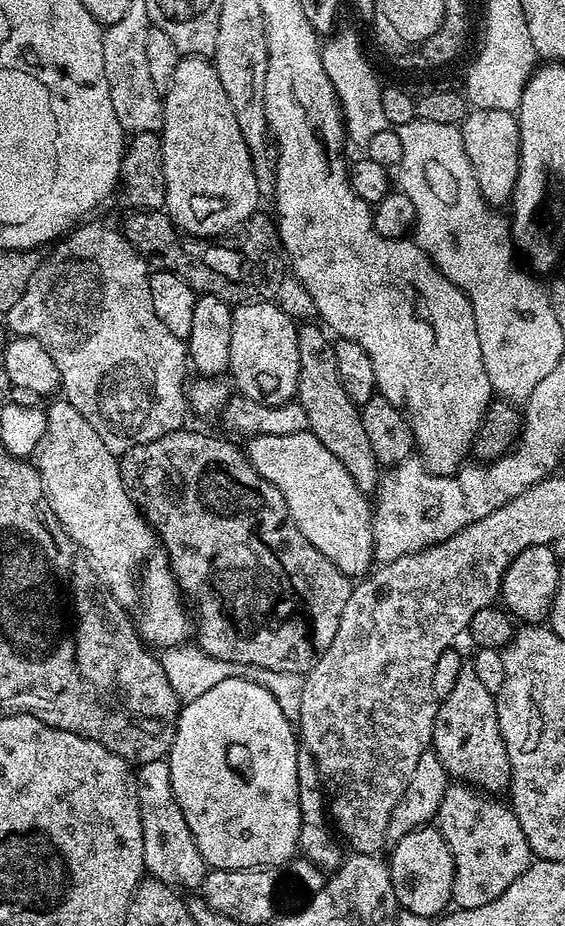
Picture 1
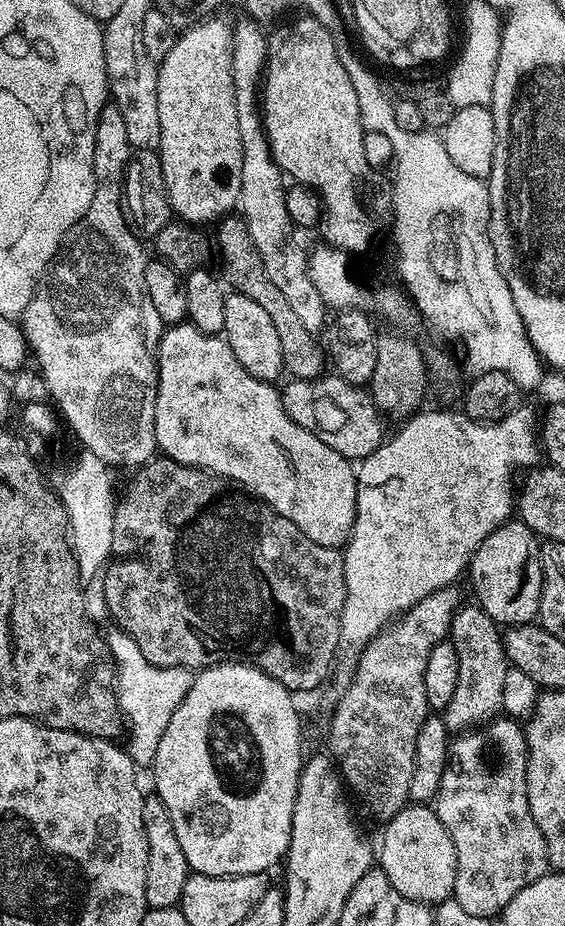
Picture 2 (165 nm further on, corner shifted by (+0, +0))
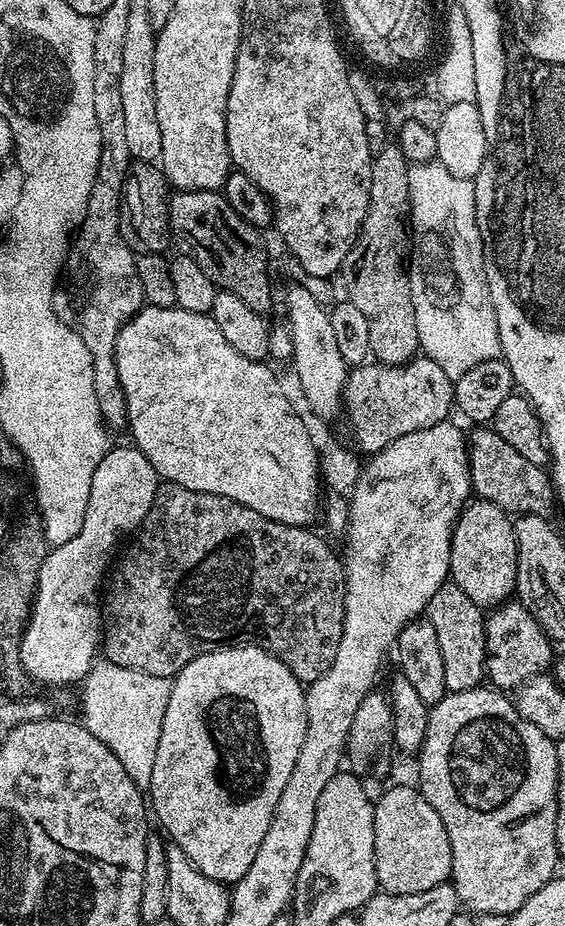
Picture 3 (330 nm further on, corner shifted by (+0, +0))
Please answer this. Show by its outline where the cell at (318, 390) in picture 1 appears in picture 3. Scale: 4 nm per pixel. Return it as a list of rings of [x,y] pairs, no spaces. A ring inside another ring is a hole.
[[[176,190],[168,198],[168,222],[173,233],[181,232],[188,239],[190,255],[206,270],[206,278],[216,284],[217,289],[233,292],[246,302],[255,312],[268,314],[272,308],[272,280],[268,277],[268,252],[264,249],[261,229],[255,228],[226,198],[219,192],[203,192],[202,190]]]

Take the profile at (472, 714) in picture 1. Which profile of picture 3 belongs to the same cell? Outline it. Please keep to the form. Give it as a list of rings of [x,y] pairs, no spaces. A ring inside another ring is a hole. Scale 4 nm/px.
[[[446,582],[434,590],[434,598],[428,600],[426,619],[438,634],[439,649],[442,650],[445,686],[448,692],[461,692],[479,688],[485,683],[486,634],[485,613],[480,605],[470,602],[466,594],[454,583]]]

